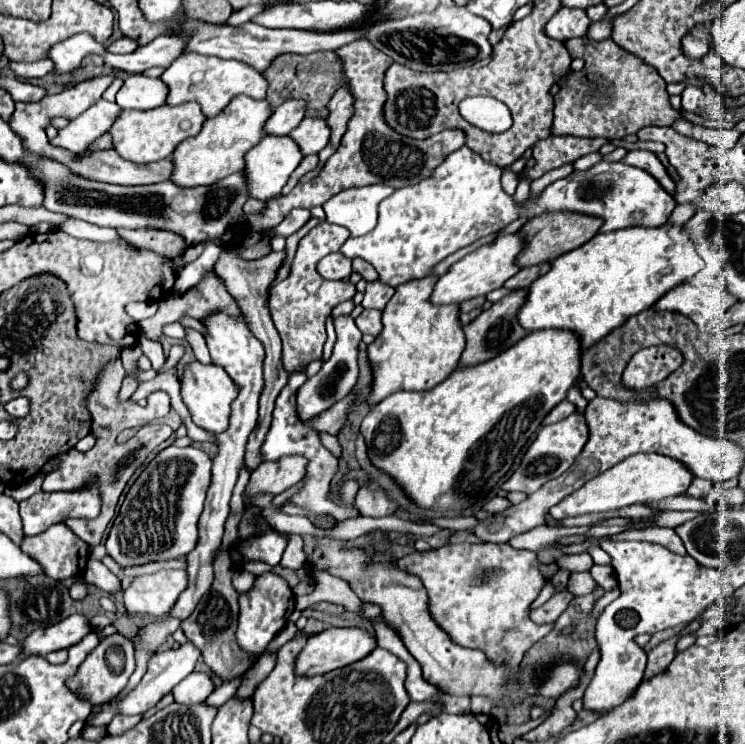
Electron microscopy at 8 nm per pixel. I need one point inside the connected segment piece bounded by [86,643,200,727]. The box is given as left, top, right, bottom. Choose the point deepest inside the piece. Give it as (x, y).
(167, 668)

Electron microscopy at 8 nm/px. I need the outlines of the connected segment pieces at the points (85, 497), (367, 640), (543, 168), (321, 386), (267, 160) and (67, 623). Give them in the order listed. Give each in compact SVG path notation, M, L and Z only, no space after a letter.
M94 485L74 493L34 493L20 501L20 517L26 535L38 535L52 523L62 523L66 517L92 519L100 513L100 497Z
M330 627L320 633L315 634L307 640L305 647L298 654L295 661L295 669L298 675L322 675L340 667L346 667L350 663L360 661L362 657L370 655L378 647L376 637L368 633L366 629L338 629Z
M548 137L534 145L534 157L536 165L532 169L526 169L520 173L520 179L534 181L542 177L546 171L562 167L566 163L574 163L576 159L600 151L602 145L606 145L608 139L580 139L580 137Z
M338 317L334 319L334 327L336 327L336 345L334 345L334 353L328 361L322 363L322 369L314 375L308 377L306 383L298 389L296 395L296 405L298 405L298 417L302 421L314 421L322 411L330 409L336 401L344 399L352 387L358 381L358 345L362 341L362 333L356 327L352 317Z
M272 135L264 137L258 145L254 145L246 153L246 179L248 179L250 195L254 199L260 199L260 201L268 201L270 197L278 195L280 189L290 179L292 171L300 165L300 161L302 161L302 151L300 151L298 143L294 143L292 137L288 137L288 135L284 135L284 137L272 137Z
M70 615L70 619L62 619L62 623L46 627L46 629L36 629L30 633L24 643L22 651L24 655L46 655L50 651L60 651L68 649L80 639L84 639L92 631L88 617L84 615Z

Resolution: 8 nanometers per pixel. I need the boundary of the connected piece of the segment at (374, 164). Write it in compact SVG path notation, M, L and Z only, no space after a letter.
M356 39L354 43L348 43L336 51L342 55L346 77L350 91L354 93L354 117L348 123L348 131L342 137L340 147L336 153L326 161L322 171L308 183L298 183L288 195L282 195L278 199L268 201L266 209L258 215L244 215L238 223L246 227L248 231L260 231L268 227L276 227L294 207L304 207L312 209L316 205L324 205L330 197L336 193L350 189L350 187L364 187L364 185L374 185L374 183L386 183L394 189L410 187L414 183L420 183L422 179L430 177L434 167L438 167L438 161L428 155L428 149L434 143L442 143L442 159L450 155L452 151L460 149L466 143L464 131L452 129L452 131L442 131L436 137L428 137L426 141L416 141L402 137L390 129L382 117L382 105L386 101L386 91L382 87L382 79L386 69L392 65L392 59L372 47L366 39Z

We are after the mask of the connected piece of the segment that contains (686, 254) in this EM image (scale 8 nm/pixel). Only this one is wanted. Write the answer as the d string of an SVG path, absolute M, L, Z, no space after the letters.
M666 223L660 227L626 227L618 231L598 233L586 245L554 259L552 269L530 285L528 301L518 313L518 321L526 331L572 329L580 335L586 349L608 335L614 327L622 325L630 315L638 315L644 309L650 309L662 295L682 285L686 279L703 272L705 266L706 262L698 257L692 239L680 225Z

